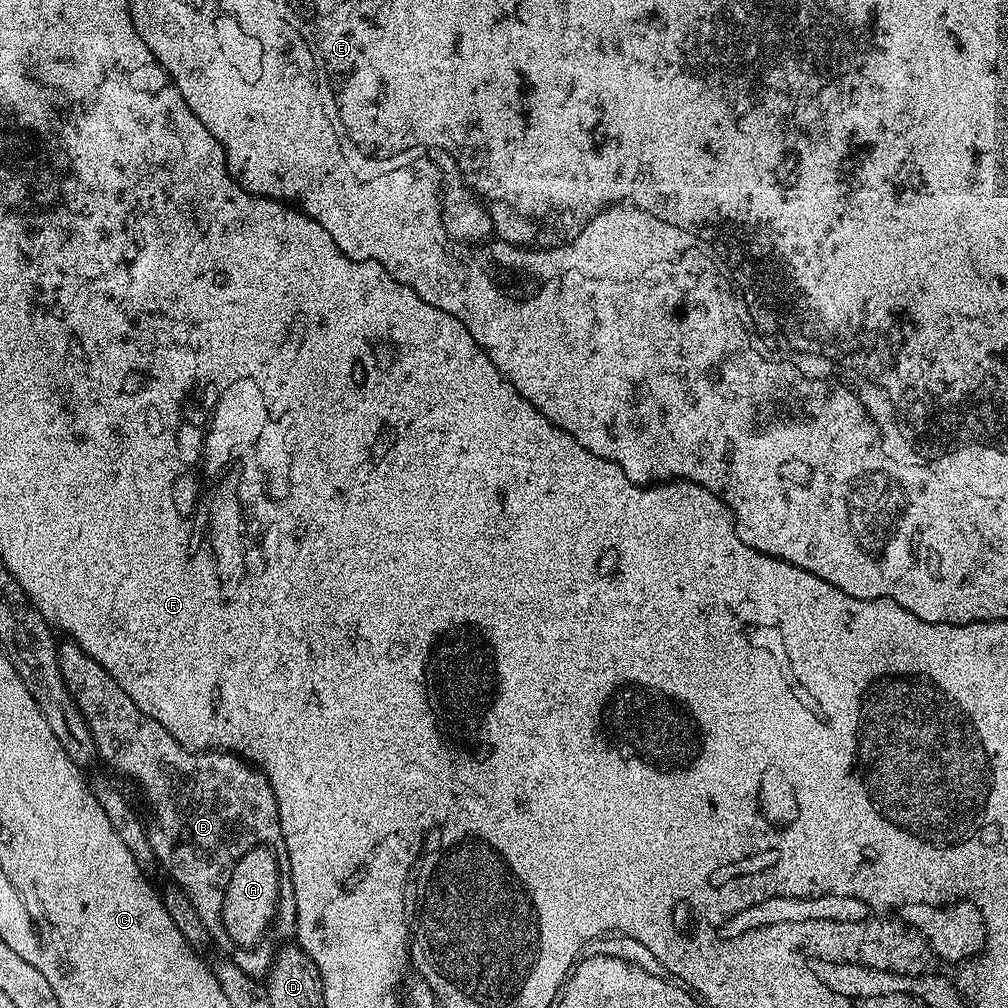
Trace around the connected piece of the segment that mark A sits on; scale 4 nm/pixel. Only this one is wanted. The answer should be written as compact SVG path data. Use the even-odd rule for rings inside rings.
M261 846L250 849L246 855L239 860L230 874L230 882L224 891L222 902L222 922L224 923L225 937L233 940L240 948L252 948L268 932L272 919L276 916L276 907L280 904L280 876L282 880L282 864L276 861L276 856L271 847Z

